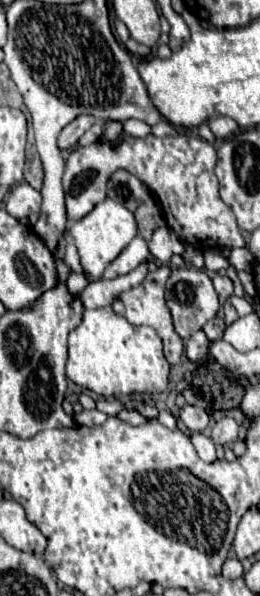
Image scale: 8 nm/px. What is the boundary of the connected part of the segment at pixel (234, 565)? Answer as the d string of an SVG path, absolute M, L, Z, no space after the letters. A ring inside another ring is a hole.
M227 558L222 567L222 575L227 579L239 578L244 575L244 569L237 559Z

